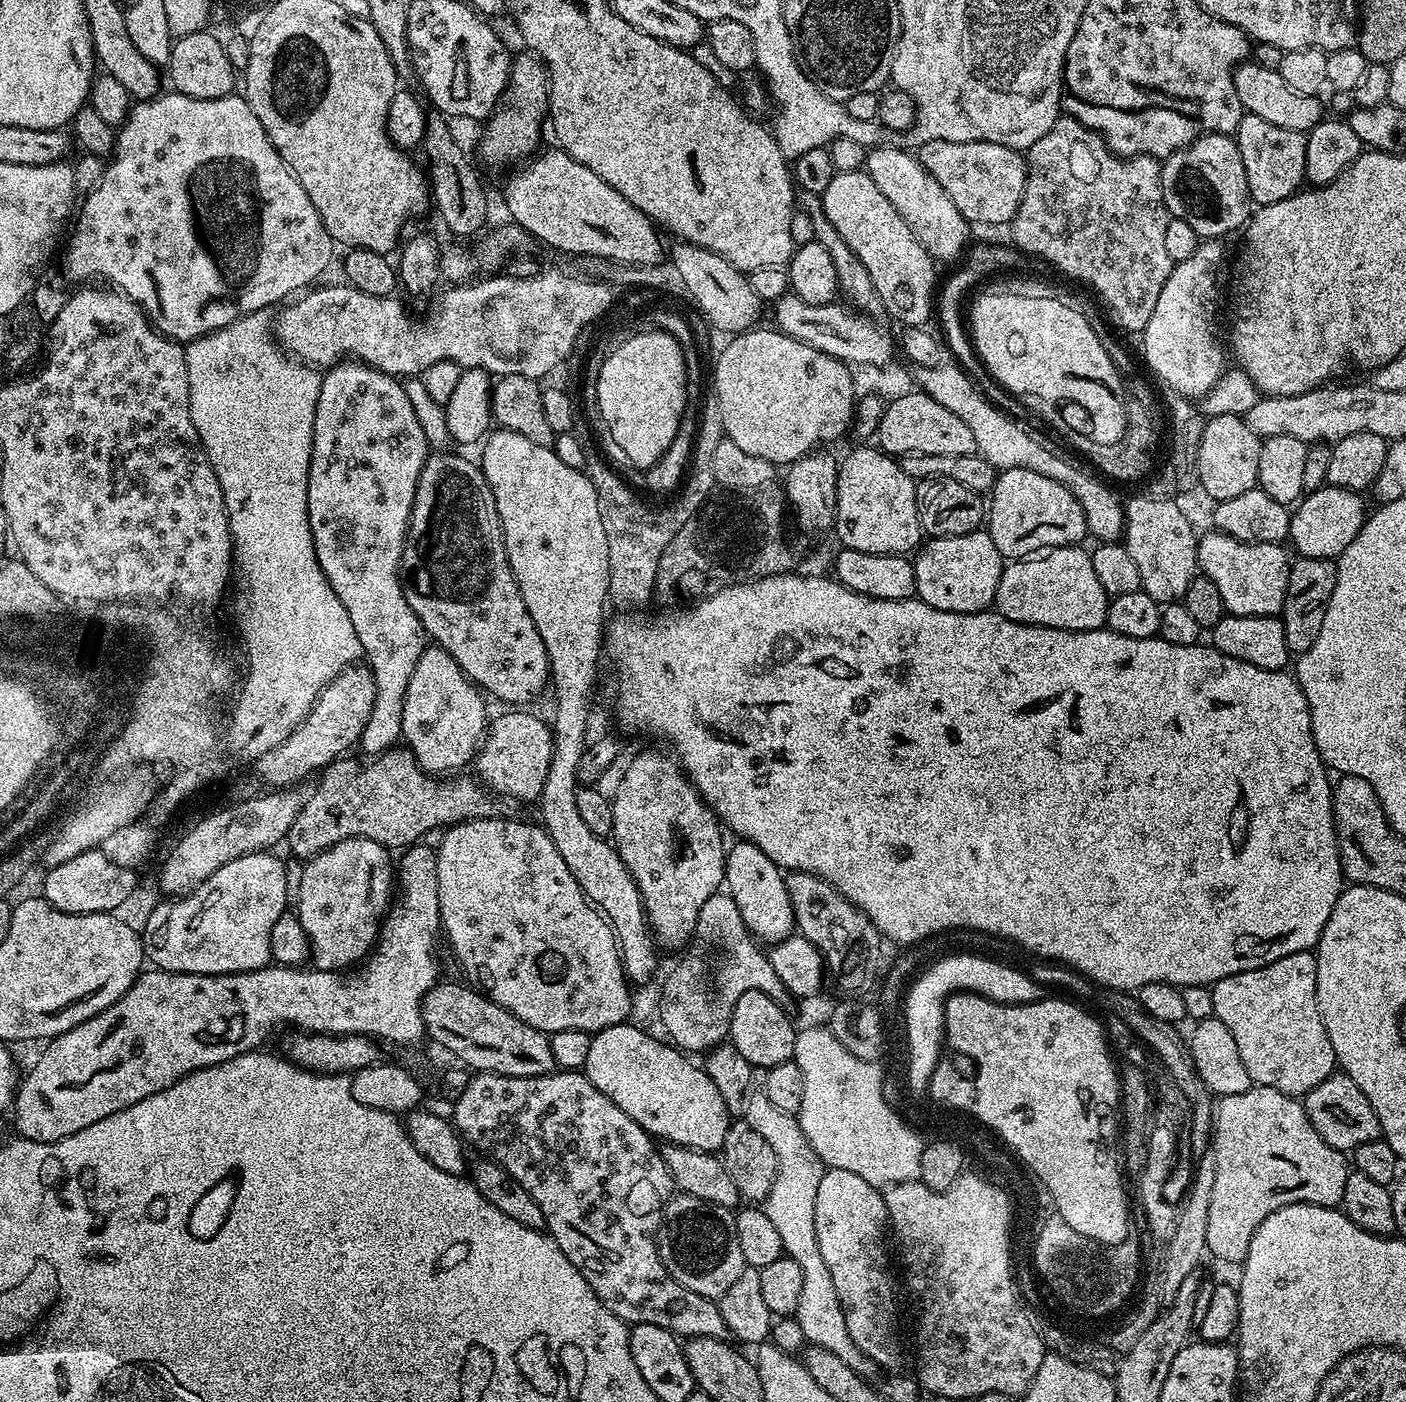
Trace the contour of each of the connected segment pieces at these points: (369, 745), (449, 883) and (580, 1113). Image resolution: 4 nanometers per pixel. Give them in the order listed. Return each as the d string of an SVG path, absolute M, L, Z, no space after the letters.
M359 362L334 364L323 373L323 377L322 390L318 390L318 406L314 410L314 434L312 435L312 453L308 471L308 521L310 522L310 534L314 538L318 566L322 566L322 574L326 574L326 582L330 582L330 586L334 590L334 594L338 594L342 606L346 606L346 614L350 614L350 622L354 622L354 634L358 634L358 642L362 642L363 659L366 661L367 667L371 668L372 677L376 683L374 710L370 710L370 718L362 730L358 745L359 751L364 751L363 755L371 758L381 752L387 752L401 739L404 695L410 686L410 674L414 674L414 666L418 666L418 658L422 658L426 647L426 633L418 622L418 614L414 614L414 610L410 610L410 604L406 602L400 559L404 549L404 540L408 536L408 519L414 506L414 494L420 481L422 466L430 455L430 449L426 442L426 434L422 434L422 426L418 426L414 406L410 406L410 398L406 398L404 385L397 377L387 376L384 372L379 372L377 368L371 368L370 365Z
M465 820L461 824L451 825L442 838L442 846L435 849L438 866L438 906L442 932L448 935L448 944L456 955L456 960L468 972L473 972L486 989L487 995L496 1004L501 1004L506 1011L512 1012L522 1022L534 1026L542 1033L551 1034L562 1030L582 1030L595 1034L615 1024L625 1023L632 1012L632 992L628 975L624 973L624 960L620 956L620 945L612 933L612 925L604 919L599 908L584 895L582 886L574 882L570 866L562 862L558 846L548 837L543 827L532 824L520 824L515 820Z
M553 1070L544 1076L499 1076L493 1072L476 1072L468 1081L468 1088L462 1090L462 1094L455 1100L456 1115L454 1123L457 1132L469 1145L472 1144L487 1159L493 1160L498 1166L502 1166L513 1176L528 1193L534 1202L538 1202L538 1210L542 1210L544 1228L556 1245L566 1254L570 1262L590 1282L594 1294L618 1319L631 1326L633 1324L649 1324L650 1326L662 1326L662 1330L670 1330L681 1338L705 1336L706 1338L724 1338L729 1335L726 1322L720 1313L720 1305L715 1299L694 1294L694 1290L686 1290L666 1270L666 1266L660 1257L660 1251L656 1249L656 1233L660 1231L660 1219L664 1217L664 1207L674 1195L672 1175L666 1166L661 1149L657 1141L645 1132L642 1126L638 1126L621 1110L588 1081L583 1071L565 1072Z

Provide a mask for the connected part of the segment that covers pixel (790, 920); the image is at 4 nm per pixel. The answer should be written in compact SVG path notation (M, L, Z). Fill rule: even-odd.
M740 840L727 849L724 857L724 884L727 895L738 906L742 922L757 941L771 946L793 935L796 928L794 910L788 894L785 873L758 846L749 840ZM765 940L765 941L764 941Z

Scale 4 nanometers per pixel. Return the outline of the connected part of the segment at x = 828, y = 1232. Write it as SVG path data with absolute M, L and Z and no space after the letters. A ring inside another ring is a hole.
M828 1168L822 1174L822 1182L818 1185L818 1198L814 1201L814 1234L818 1234L818 1250L822 1250L822 1258L826 1261L826 1270L830 1270L830 1279L834 1281L834 1290L838 1290L838 1302L842 1306L842 1314L846 1318L846 1330L850 1330L850 1338L854 1338L854 1346L858 1346L858 1350L862 1350L862 1354L869 1356L876 1365L881 1369L890 1368L886 1370L892 1370L896 1363L900 1360L900 1340L896 1337L896 1292L892 1289L892 1276L888 1273L888 1256L884 1253L884 1232L886 1236L886 1229L889 1227L888 1223L888 1211L884 1205L884 1197L881 1189L876 1188L870 1182L866 1182L866 1178L858 1178L858 1174L853 1174L851 1170L838 1170L837 1168Z

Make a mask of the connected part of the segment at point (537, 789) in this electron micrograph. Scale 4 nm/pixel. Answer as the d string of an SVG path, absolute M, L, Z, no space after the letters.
M504 710L501 716L493 715L474 757L477 772L475 775L480 784L485 788L492 789L497 796L506 796L509 800L517 802L539 801L542 786L546 786L546 774L550 770L550 758L552 757L553 735L549 721L528 711L532 710Z

